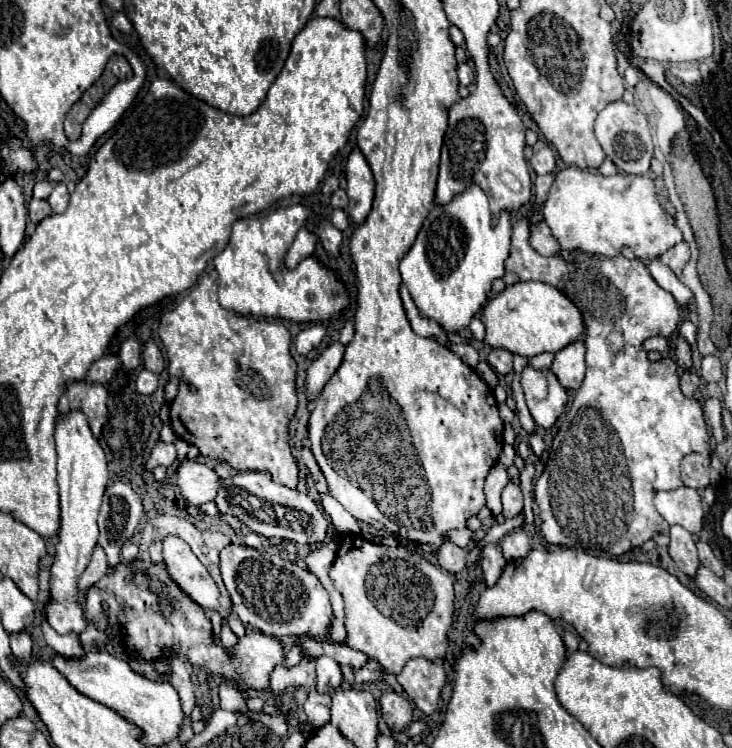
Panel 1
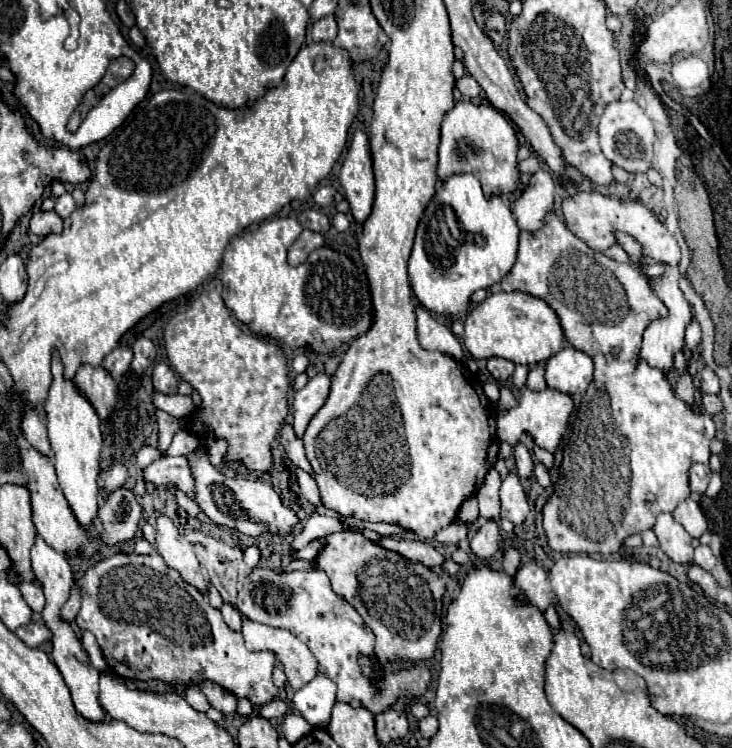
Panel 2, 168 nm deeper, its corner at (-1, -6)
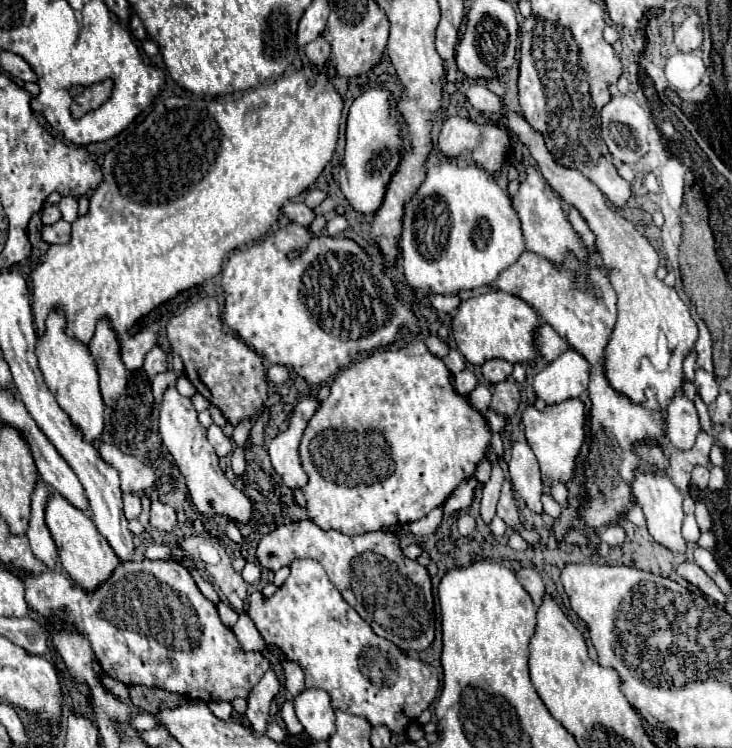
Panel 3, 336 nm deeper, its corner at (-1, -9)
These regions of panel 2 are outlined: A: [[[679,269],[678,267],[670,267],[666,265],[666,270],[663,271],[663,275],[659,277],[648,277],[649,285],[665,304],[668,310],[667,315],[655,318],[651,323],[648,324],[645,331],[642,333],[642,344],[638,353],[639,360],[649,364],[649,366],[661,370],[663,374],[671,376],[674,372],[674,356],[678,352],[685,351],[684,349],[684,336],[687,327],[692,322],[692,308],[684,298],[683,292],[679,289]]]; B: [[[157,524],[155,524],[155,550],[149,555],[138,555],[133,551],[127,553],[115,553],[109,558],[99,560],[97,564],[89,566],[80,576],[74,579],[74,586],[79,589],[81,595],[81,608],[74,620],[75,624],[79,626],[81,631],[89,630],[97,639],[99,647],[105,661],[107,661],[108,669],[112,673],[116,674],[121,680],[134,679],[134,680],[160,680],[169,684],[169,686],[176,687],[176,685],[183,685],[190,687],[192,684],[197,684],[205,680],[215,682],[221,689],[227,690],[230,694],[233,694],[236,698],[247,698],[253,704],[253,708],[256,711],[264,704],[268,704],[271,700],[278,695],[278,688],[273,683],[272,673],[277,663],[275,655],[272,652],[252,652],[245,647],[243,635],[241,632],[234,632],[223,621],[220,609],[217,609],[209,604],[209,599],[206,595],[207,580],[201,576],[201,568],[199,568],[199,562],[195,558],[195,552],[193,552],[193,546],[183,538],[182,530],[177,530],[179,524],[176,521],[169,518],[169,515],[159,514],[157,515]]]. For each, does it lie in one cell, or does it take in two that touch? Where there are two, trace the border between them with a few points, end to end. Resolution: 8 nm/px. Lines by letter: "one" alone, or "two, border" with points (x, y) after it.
A: one
B: two, border (155, 549), (162, 559), (189, 584), (194, 585), (205, 594)

